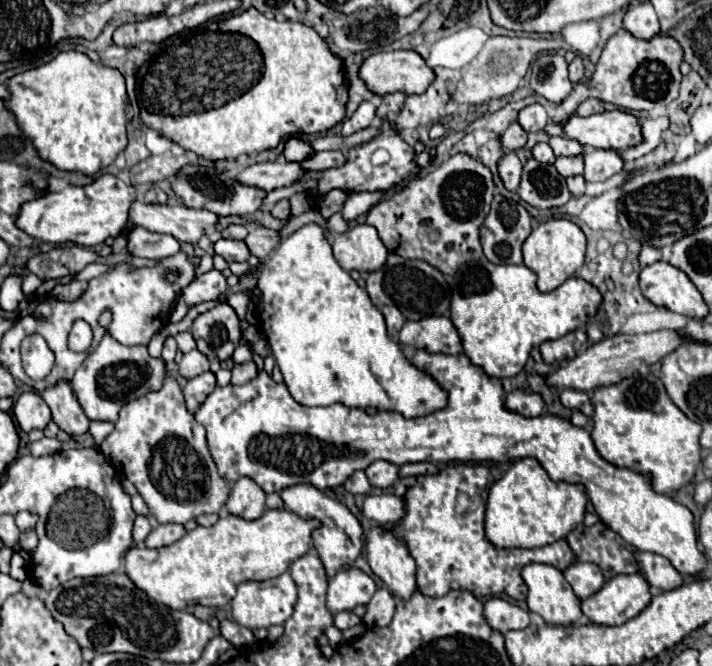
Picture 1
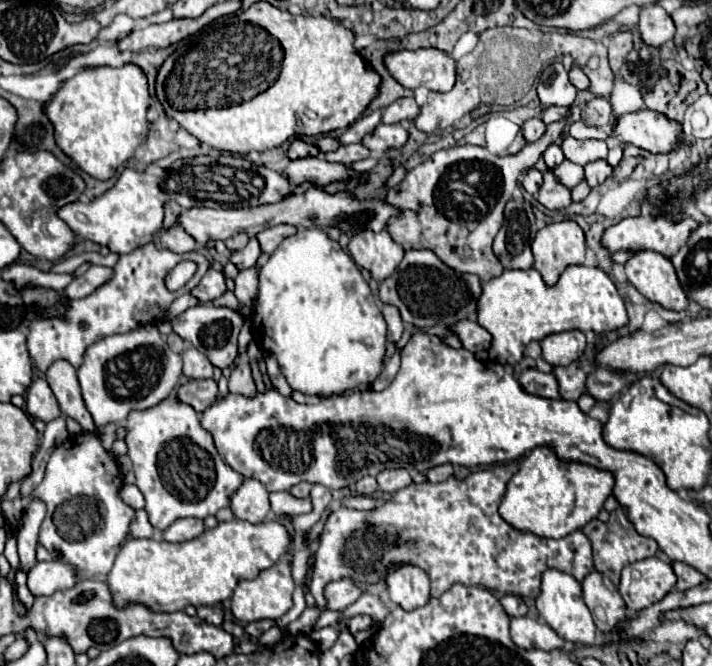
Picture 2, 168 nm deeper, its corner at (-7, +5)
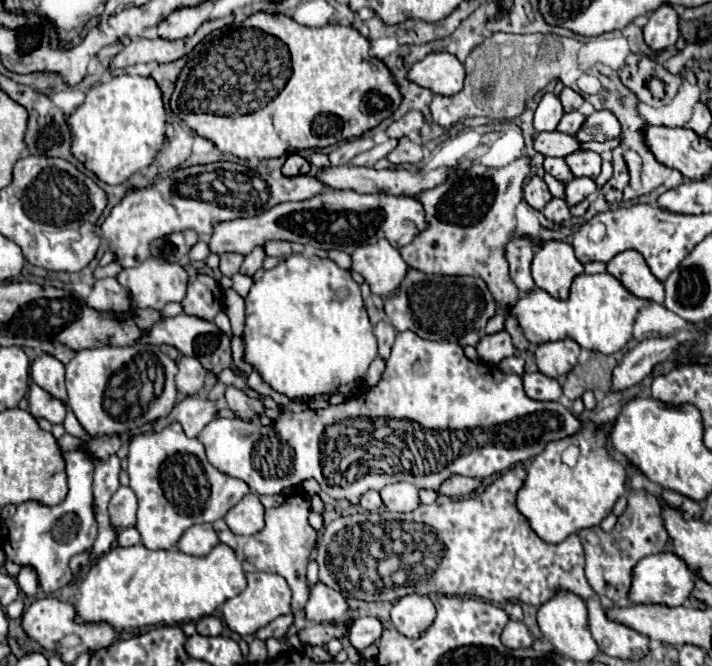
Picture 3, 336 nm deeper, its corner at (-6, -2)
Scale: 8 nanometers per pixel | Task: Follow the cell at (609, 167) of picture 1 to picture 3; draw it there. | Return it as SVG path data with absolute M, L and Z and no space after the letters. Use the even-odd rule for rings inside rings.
M572 178L566 186L566 202L568 206L574 206L582 202L588 196L594 196L596 192L596 182L592 178Z

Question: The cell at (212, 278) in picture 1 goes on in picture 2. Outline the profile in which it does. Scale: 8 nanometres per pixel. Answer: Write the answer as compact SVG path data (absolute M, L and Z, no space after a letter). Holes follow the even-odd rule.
M209 267L209 271L203 275L201 283L191 293L193 293L193 297L199 299L199 303L209 303L209 301L221 297L225 291L227 291L225 275L215 271L213 267Z

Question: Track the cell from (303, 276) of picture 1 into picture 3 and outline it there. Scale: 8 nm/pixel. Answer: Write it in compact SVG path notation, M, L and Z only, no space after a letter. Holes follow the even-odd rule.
M290 254L288 258L284 258L278 266L274 266L272 270L266 270L264 276L260 280L254 282L254 286L250 288L250 294L246 296L246 326L244 326L244 346L246 346L246 362L250 362L260 374L262 378L280 394L286 394L288 398L314 398L314 396L322 396L322 394L332 394L336 392L338 386L342 384L352 384L356 380L360 380L370 362L378 356L378 340L374 336L374 328L370 324L368 312L364 308L362 302L362 294L360 294L360 286L352 280L350 270L340 268L336 262L332 262L330 258L320 258L320 256L304 256L304 254Z

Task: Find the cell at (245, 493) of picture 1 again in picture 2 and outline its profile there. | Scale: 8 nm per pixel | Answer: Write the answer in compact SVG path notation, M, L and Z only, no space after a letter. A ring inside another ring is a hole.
M245 479L231 497L231 511L241 521L263 523L267 517L271 517L267 489L257 479Z

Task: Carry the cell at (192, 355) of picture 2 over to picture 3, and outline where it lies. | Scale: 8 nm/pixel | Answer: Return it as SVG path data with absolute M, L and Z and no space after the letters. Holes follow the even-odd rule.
M180 356L178 358L178 376L176 376L176 386L180 392L194 396L204 388L204 378L206 378L206 368L192 358L192 356Z

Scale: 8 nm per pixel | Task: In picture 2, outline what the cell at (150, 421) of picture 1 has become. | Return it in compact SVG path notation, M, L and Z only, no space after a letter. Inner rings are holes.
M173 393L151 409L133 411L125 427L125 443L137 477L135 485L145 495L145 511L155 529L165 531L177 519L205 519L229 507L231 495L243 483L243 475L233 471L219 457L213 437L201 427L199 415L191 405L179 403Z

